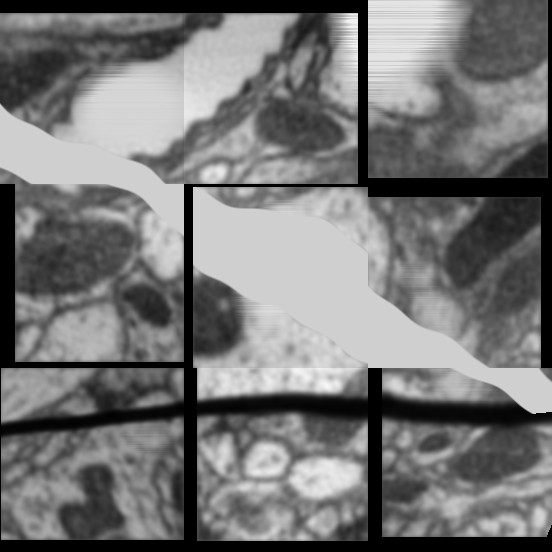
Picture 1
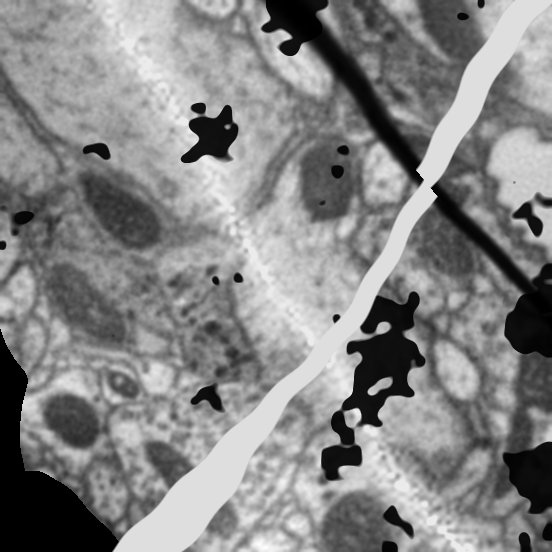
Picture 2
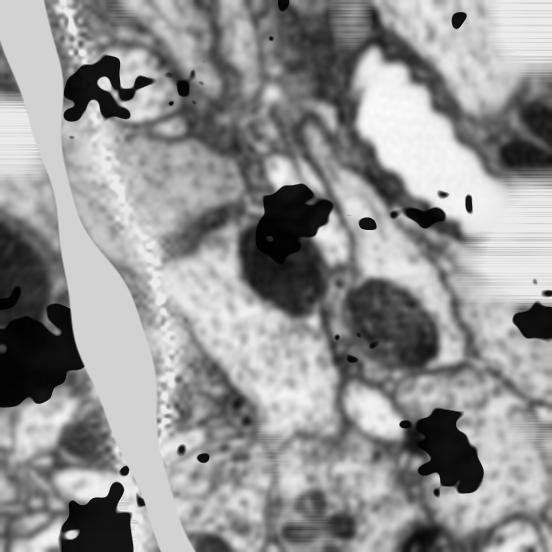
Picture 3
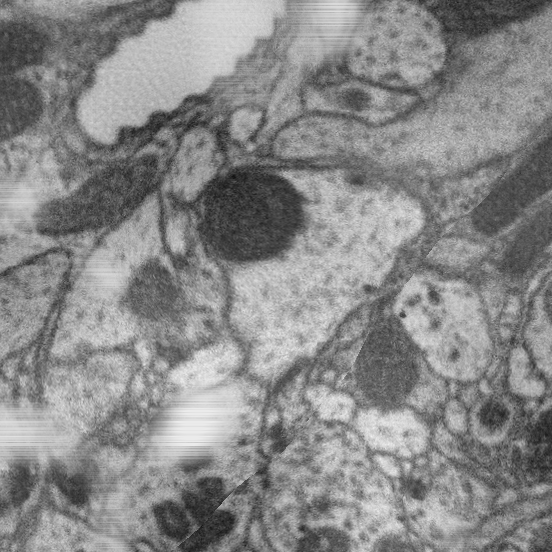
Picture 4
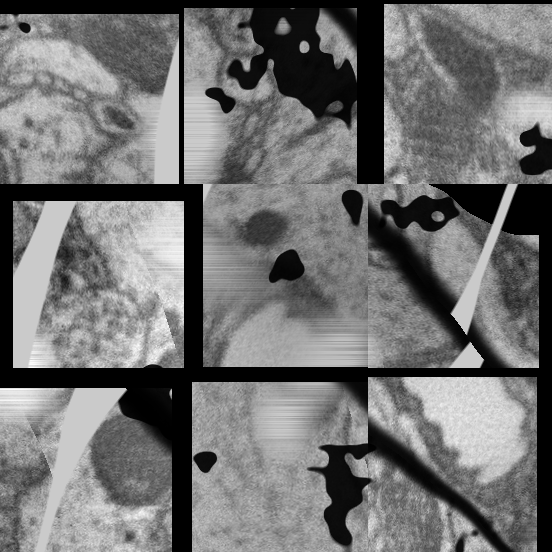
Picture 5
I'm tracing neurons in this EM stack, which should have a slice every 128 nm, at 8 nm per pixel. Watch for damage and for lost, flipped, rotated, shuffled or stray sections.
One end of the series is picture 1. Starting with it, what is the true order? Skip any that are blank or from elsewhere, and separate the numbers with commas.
1, 4, 3, 5, 2

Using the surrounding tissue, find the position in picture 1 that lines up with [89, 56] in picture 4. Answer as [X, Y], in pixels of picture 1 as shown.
[42, 107]

